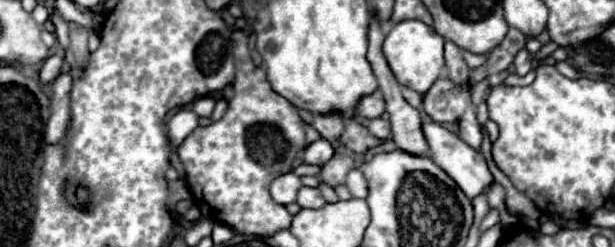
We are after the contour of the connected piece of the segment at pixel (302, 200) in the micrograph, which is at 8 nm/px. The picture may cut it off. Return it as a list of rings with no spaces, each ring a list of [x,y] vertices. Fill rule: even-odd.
[[[301,187],[297,193],[297,203],[303,209],[319,209],[325,205],[325,199],[321,197],[319,189],[311,189],[311,187]]]

